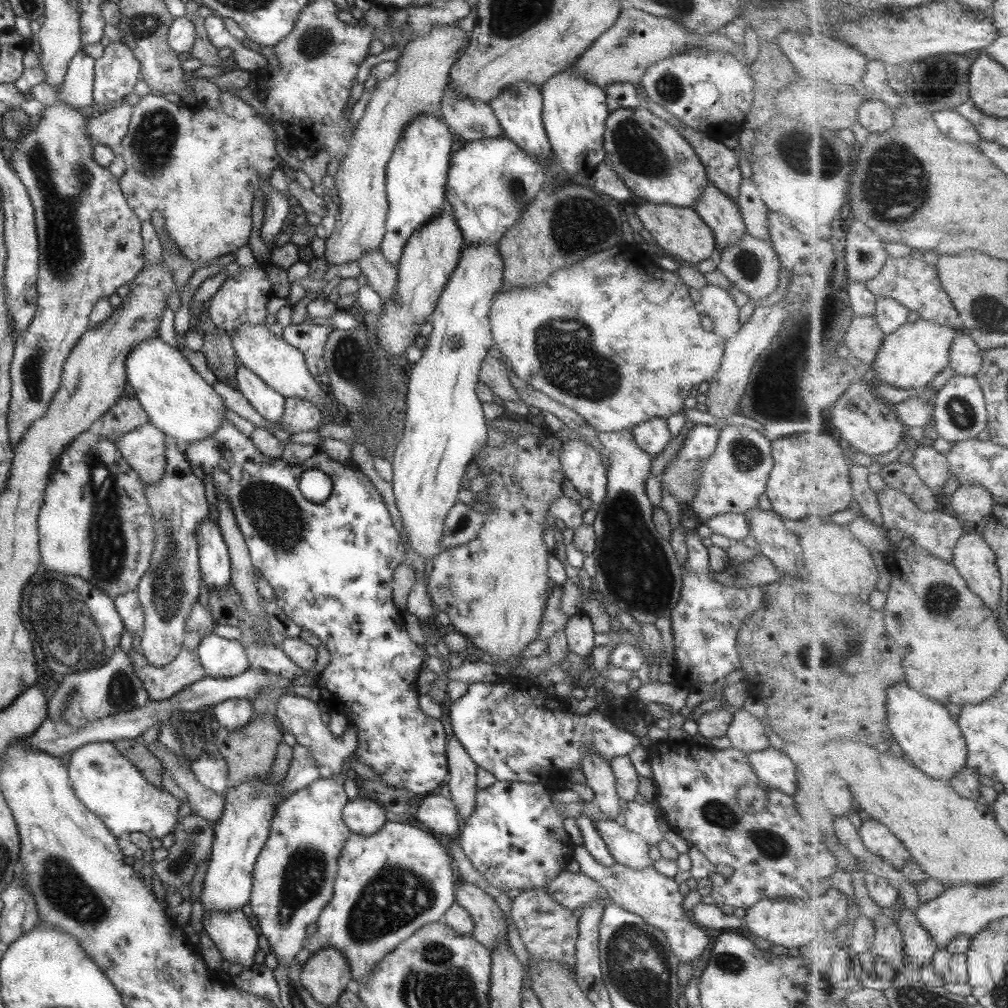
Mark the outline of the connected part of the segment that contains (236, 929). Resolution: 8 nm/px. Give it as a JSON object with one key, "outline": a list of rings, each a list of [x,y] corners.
{"outline":[[[241,910],[233,912],[200,912],[202,929],[211,938],[223,959],[250,969],[257,950],[255,930]]]}

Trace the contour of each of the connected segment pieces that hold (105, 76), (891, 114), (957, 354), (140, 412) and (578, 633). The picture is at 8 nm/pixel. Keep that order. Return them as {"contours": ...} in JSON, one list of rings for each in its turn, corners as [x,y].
{"contours":[[[[109,43],[93,63],[92,100],[115,105],[131,92],[140,73],[139,61],[123,43]]],[[[866,98],[859,108],[858,122],[868,129],[870,134],[889,131],[896,122],[895,111],[881,99]]],[[[961,331],[949,354],[950,368],[963,376],[976,376],[984,364],[984,352],[976,340]]],[[[122,394],[115,404],[112,404],[94,426],[100,439],[111,442],[123,434],[145,425],[148,418],[143,407],[133,395]]],[[[587,614],[572,615],[565,623],[562,633],[565,635],[566,647],[573,654],[583,658],[592,652],[594,633]]]]}

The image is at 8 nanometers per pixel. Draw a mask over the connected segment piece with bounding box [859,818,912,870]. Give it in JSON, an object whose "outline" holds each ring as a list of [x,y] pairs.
{"outline":[[[875,818],[864,820],[859,833],[869,852],[881,856],[896,869],[900,870],[907,864],[907,860],[912,859],[912,854],[909,853],[905,844]]]}

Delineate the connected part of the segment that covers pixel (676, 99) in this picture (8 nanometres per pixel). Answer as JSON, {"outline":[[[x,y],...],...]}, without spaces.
{"outline":[[[691,48],[677,56],[665,57],[646,68],[640,85],[655,104],[693,130],[704,132],[719,124],[719,134],[733,134],[743,126],[743,118],[754,102],[749,70],[731,58],[728,52]]]}

